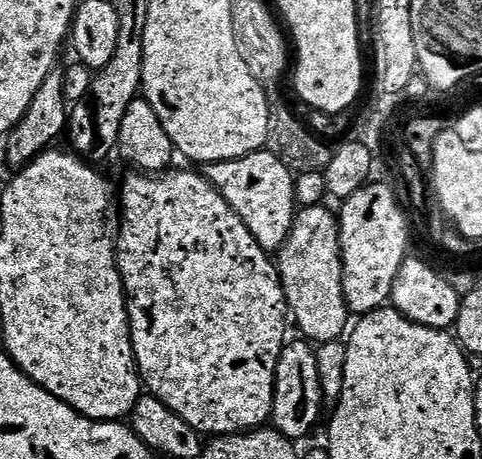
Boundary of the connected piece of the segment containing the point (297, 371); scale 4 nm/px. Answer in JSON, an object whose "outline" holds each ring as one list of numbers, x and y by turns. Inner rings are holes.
{"outline":[[304,339,296,340,290,340,279,355,271,418,272,428,278,429,294,443,300,442,300,437,307,436,316,427,317,420,321,417,321,405,324,406,325,403,319,379,317,350]]}

